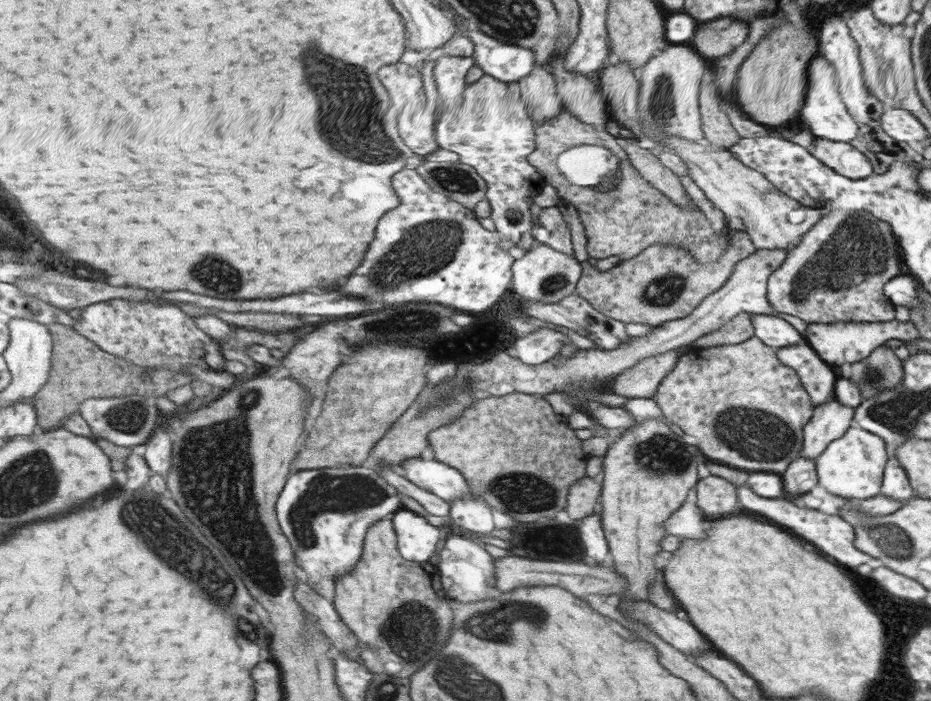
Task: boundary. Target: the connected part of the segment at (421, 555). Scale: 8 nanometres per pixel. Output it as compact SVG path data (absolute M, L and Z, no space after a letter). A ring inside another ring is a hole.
M406 508L393 514L391 522L396 531L396 550L401 558L414 563L427 563L441 538L439 528L429 526L425 518L415 516Z

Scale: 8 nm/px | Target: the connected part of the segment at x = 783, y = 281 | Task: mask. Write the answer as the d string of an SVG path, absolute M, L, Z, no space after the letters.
M830 209L826 213L823 213L816 224L803 235L800 244L792 246L783 259L783 263L769 276L766 283L766 300L773 312L791 314L795 318L800 318L805 324L815 322L887 322L894 319L895 311L890 305L890 301L883 294L884 285L899 276L901 276L901 268L899 268L899 246L897 246L897 240L893 236L893 230L889 230L886 222L883 222L881 219L877 220L874 216L865 216L865 211Z

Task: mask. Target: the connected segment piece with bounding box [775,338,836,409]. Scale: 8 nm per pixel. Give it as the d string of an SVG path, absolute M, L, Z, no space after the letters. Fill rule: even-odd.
M804 338L797 345L776 349L775 357L795 371L814 409L830 398L836 384L831 366L817 356Z

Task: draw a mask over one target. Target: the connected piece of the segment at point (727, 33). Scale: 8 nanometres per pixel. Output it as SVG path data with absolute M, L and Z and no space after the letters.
M733 20L721 30L713 30L708 25L709 22L697 23L695 32L692 33L693 46L705 57L715 58L729 54L746 39L748 33L748 25L739 20Z

